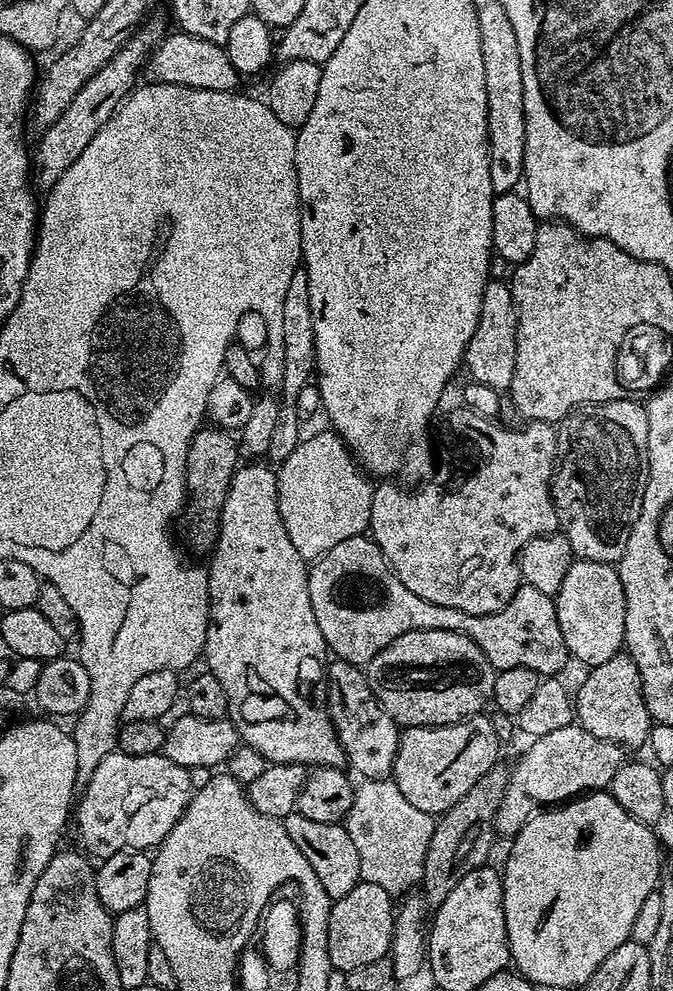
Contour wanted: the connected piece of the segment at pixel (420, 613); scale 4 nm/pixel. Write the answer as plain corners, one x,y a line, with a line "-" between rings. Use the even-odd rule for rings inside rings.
367,535
351,536
338,546
315,561
308,569
308,589
310,590
310,606
314,606
314,618
318,618
318,630
322,630
322,638
326,638
329,653
333,657
351,664
366,666
394,638
402,638
402,634
410,634
418,630
450,630
468,636
486,654
492,667
499,670
522,666
526,670
534,670
541,678
552,678
570,664
568,647
562,638
562,626
558,626
555,599
542,590
534,590
534,586
524,584
510,598
510,602
502,610
494,614
479,616
466,614
462,610
454,610
450,606
438,606
434,602
426,602
426,598
418,598
394,574
382,550

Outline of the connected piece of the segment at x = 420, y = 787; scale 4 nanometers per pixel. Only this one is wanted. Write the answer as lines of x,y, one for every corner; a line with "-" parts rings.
477,714
468,716
465,720
459,720
453,724
443,724
442,726
422,726
421,728
404,728
400,733
400,745
398,754
394,758
391,779
394,780
402,795
416,806
419,810
426,811
432,817
439,817
441,814
449,812
455,804
501,759
500,748
502,741
498,734
494,734
494,726
487,715

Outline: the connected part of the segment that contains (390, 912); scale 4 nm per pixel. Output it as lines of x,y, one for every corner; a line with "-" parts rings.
363,881
356,884
350,893
342,894
342,898
332,901
328,945
333,969
348,973
350,970
358,970
358,966
378,962
378,958
391,953
397,913
392,902
394,896
382,886

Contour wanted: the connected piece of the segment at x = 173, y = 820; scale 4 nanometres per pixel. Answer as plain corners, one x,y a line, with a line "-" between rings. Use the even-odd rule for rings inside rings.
122,751
111,752
106,754
106,758
102,758
102,762
98,762
98,770
94,770
94,774
90,778
90,782
83,785
82,791
78,796
78,807
74,812
74,828
80,831
80,840
83,851
92,858
103,858
105,856
113,856
119,852
129,850
152,850
159,846
164,840
168,839
170,830
174,830
174,826
182,818
182,814
188,809
188,803
191,802
194,795
194,783
192,784
193,773
189,769
178,766
174,762
170,762
167,756
157,754
155,756
131,756

